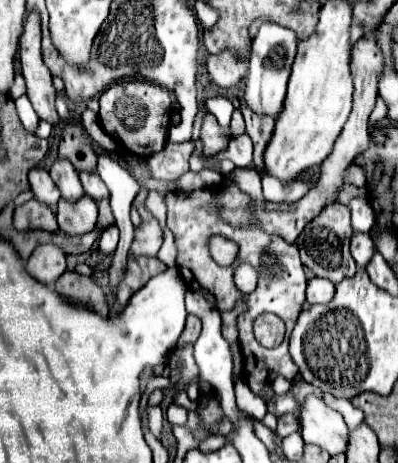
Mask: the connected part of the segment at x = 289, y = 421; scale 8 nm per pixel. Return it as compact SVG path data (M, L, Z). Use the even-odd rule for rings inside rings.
M286 413L286 415L280 415L280 417L278 417L276 435L278 435L280 439L288 437L290 433L294 433L294 431L298 431L298 429L300 429L300 425L298 425L298 417L296 417L294 413Z

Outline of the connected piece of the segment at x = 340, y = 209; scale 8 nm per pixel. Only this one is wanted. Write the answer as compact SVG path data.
M328 203L322 213L306 225L306 229L300 233L296 245L300 249L302 263L316 275L326 277L332 283L340 283L346 277L352 277L356 273L356 263L350 255L350 237L354 229L350 223L350 209L342 203Z

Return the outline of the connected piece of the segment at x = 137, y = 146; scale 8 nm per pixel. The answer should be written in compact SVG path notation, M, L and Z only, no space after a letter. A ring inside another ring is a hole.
M118 81L100 95L100 123L104 131L128 153L148 159L166 145L172 97L168 89L150 81Z

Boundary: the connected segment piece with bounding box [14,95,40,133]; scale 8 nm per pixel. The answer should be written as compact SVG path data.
M22 95L22 97L18 97L14 103L16 103L16 111L18 111L18 115L20 115L20 121L22 121L24 129L26 129L28 133L34 133L40 119L38 119L38 115L36 115L32 103L28 101L28 97Z

